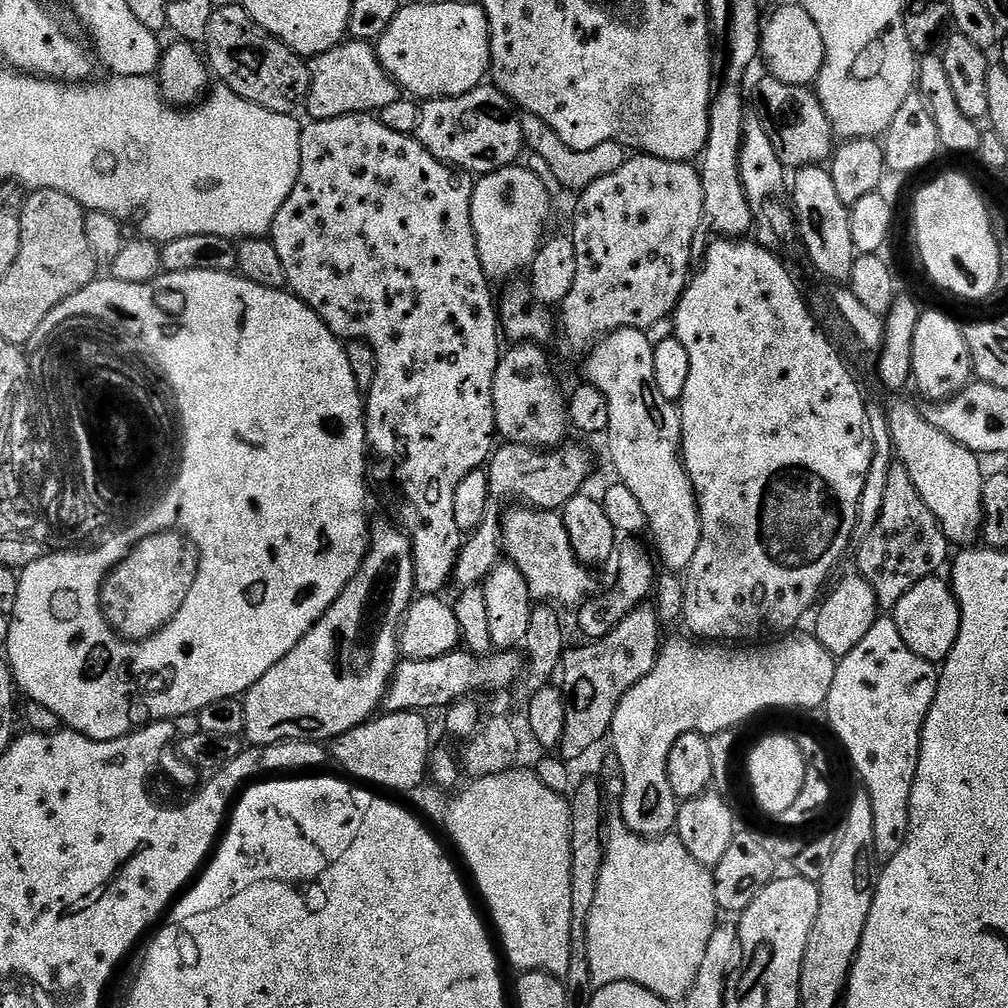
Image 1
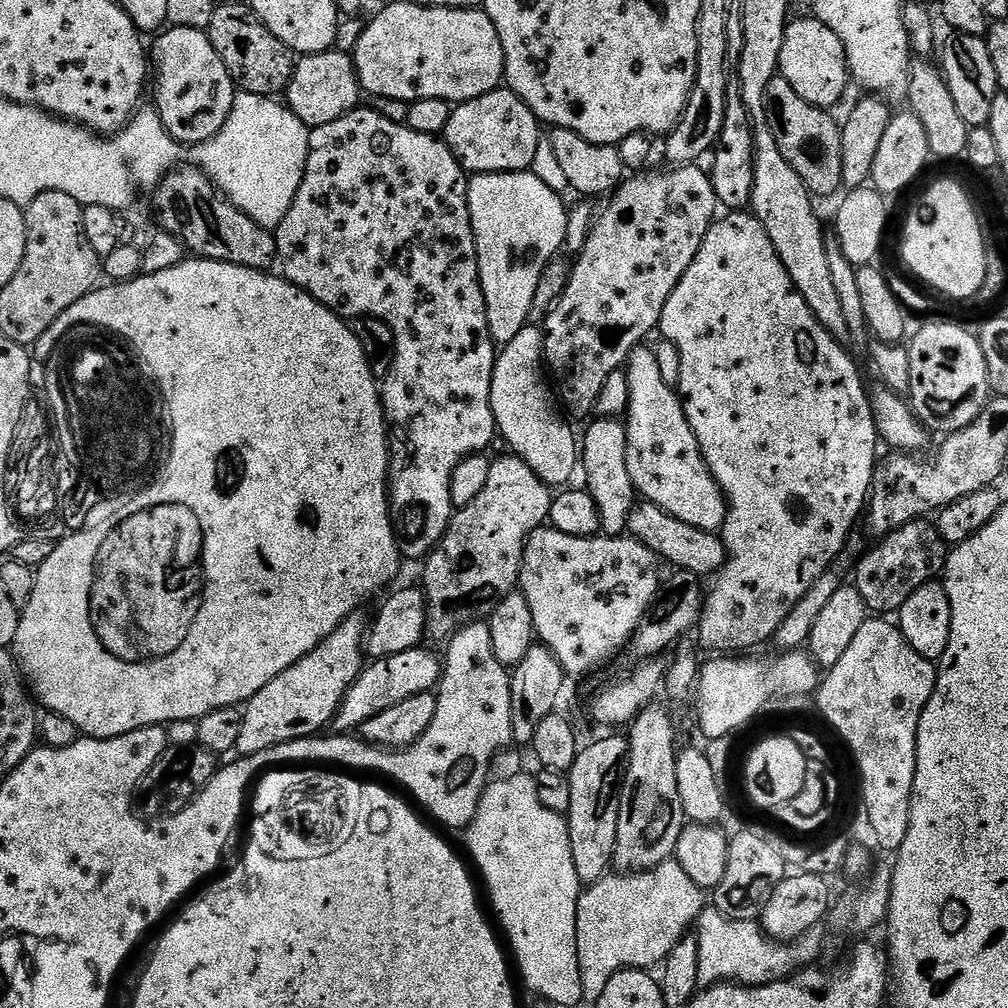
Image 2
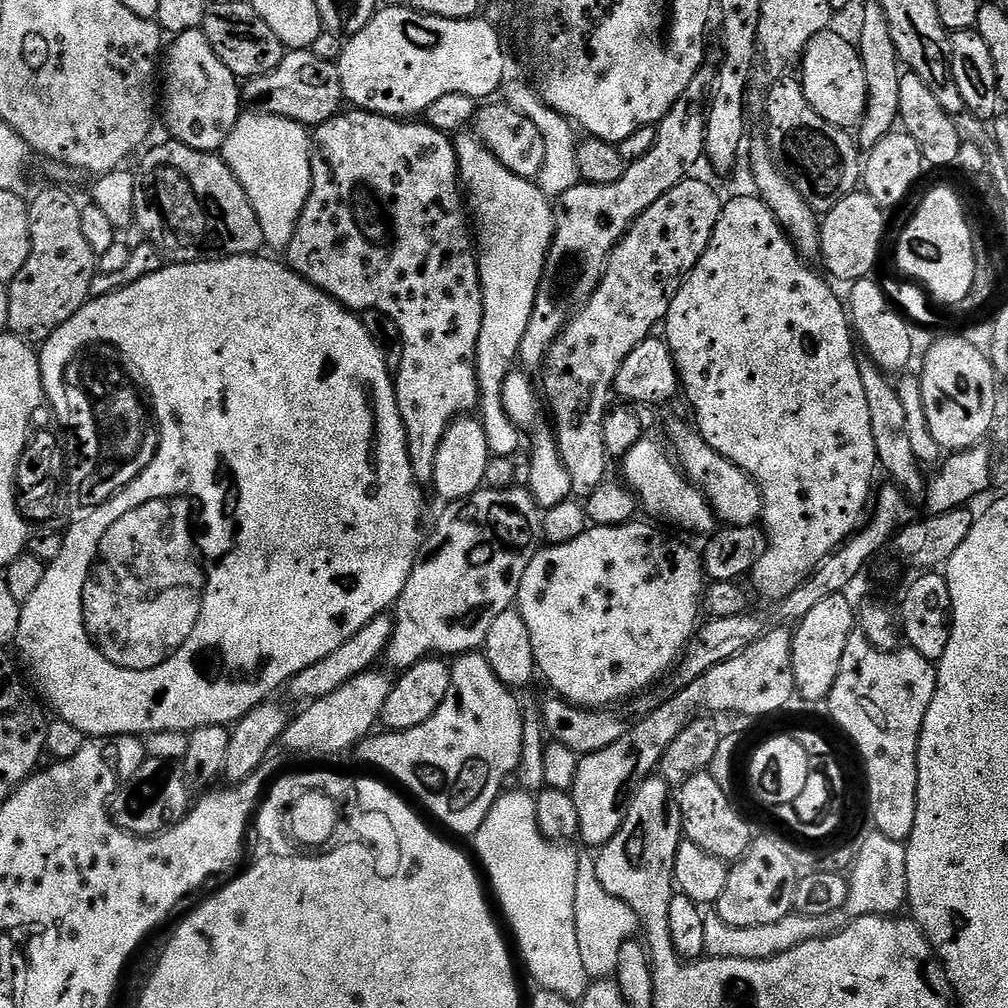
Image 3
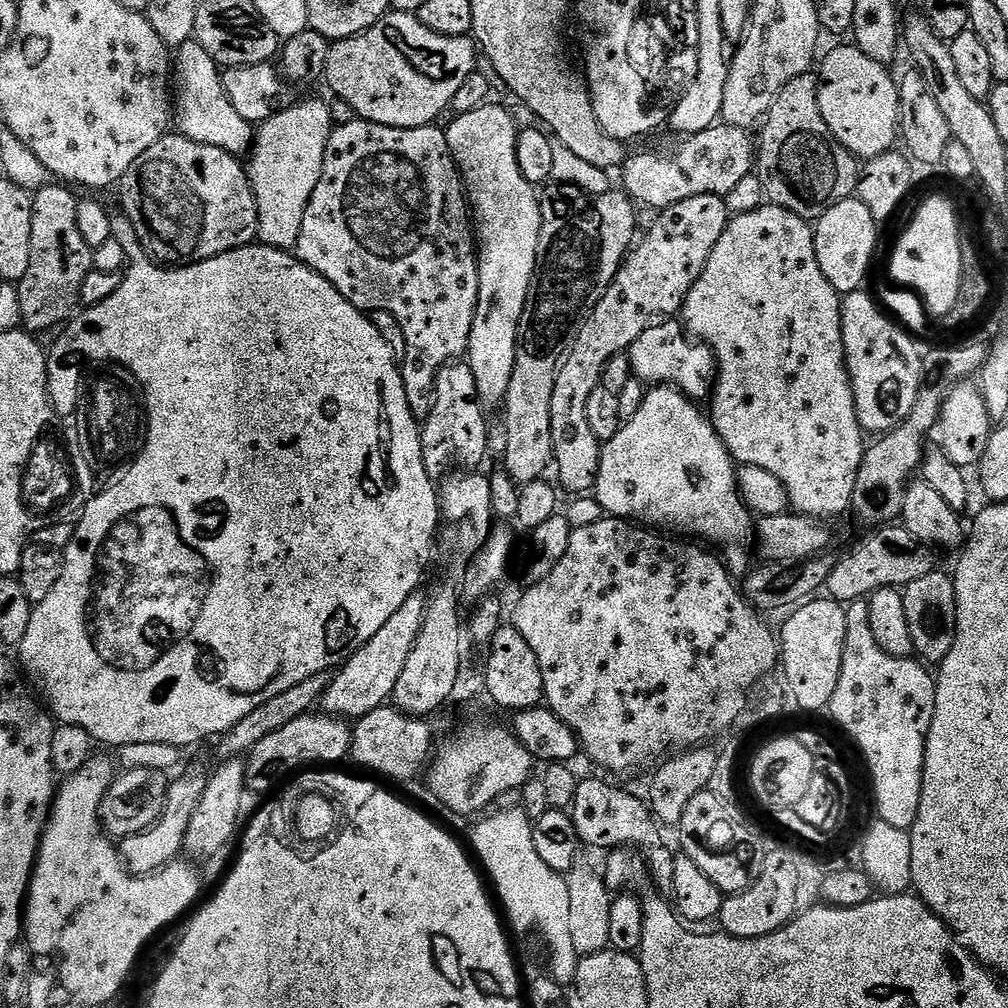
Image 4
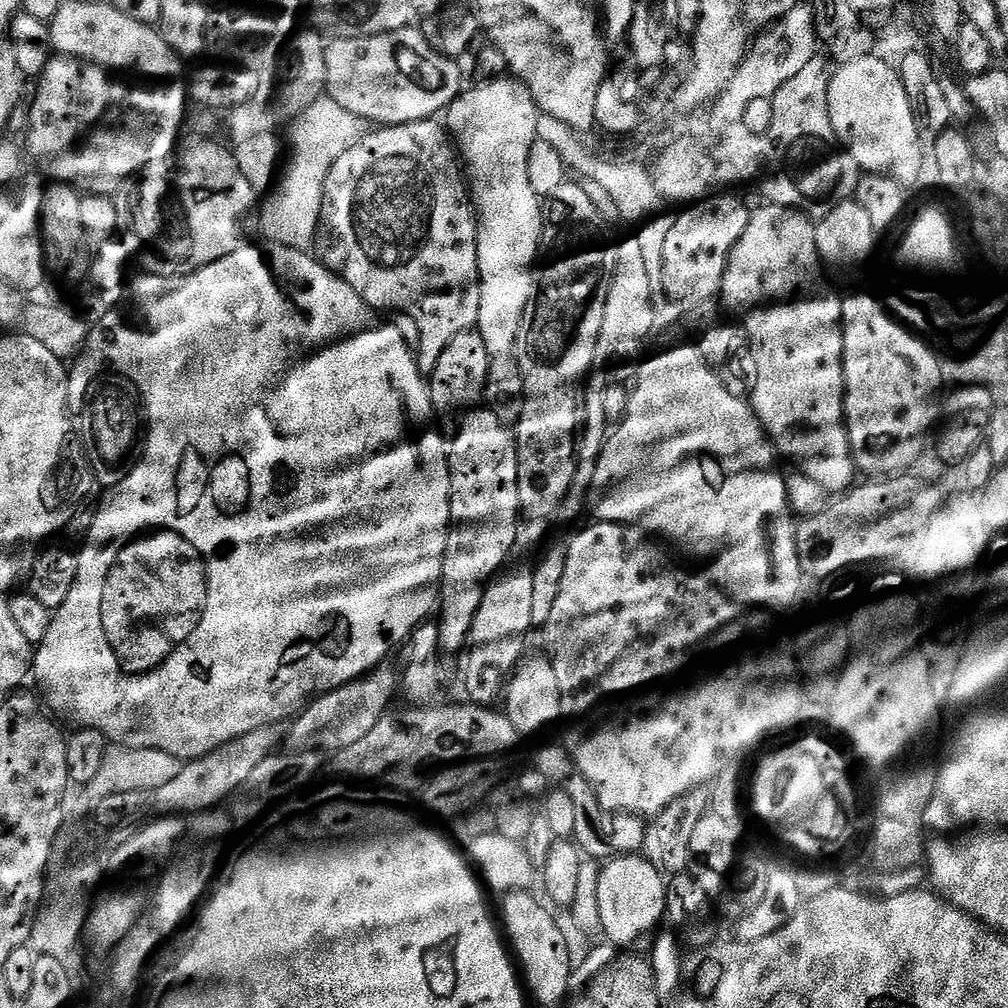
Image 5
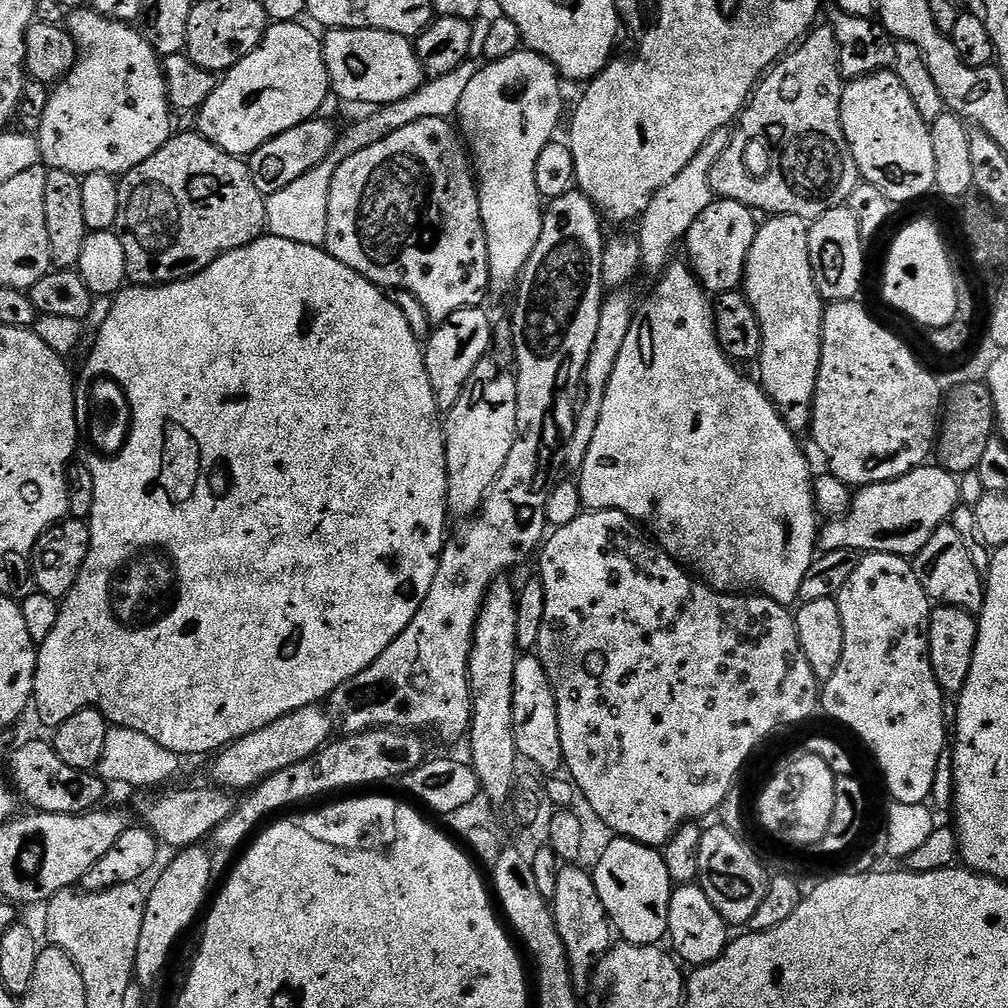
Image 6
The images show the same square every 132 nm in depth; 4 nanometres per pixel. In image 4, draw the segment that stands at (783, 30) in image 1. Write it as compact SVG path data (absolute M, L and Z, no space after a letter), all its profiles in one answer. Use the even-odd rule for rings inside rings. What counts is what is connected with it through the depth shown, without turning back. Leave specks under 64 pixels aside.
M855 46L836 48L822 60L819 61L821 64L820 72L818 71L818 110L822 118L826 118L826 126L830 126L834 138L842 142L847 152L864 162L881 156L884 152L893 151L900 136L900 90L894 76L892 80L891 74L888 73L889 69L874 62L874 58L866 58L866 54L862 54L862 50Z

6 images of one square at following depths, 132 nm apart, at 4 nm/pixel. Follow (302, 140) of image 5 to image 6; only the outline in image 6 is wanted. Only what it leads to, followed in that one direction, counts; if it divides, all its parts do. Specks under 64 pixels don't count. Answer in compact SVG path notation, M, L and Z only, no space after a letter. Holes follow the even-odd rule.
M470 58L458 66L458 70L450 70L450 74L442 74L435 78L425 79L424 85L406 99L393 104L377 107L365 120L349 126L337 139L332 153L314 170L302 174L298 182L290 182L286 190L278 190L278 194L267 197L266 214L268 215L267 231L278 238L286 238L290 242L303 244L324 244L326 238L326 222L328 221L328 203L330 202L330 186L336 173L336 167L347 156L353 156L358 150L366 150L366 146L374 146L382 138L402 130L402 126L410 126L410 122L422 122L422 118L438 118L448 120L456 116L458 106L462 102L462 94L470 87L470 81L478 70L475 59Z

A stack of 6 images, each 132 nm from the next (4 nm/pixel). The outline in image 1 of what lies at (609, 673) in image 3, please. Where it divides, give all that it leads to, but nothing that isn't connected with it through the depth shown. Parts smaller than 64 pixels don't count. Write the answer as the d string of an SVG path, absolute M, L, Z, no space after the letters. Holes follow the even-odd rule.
M531 506L512 507L516 508L503 513L500 521L502 552L511 564L522 570L522 578L526 578L533 601L551 602L556 606L584 604L589 595L587 592L592 588L592 576L588 573L591 571L574 554L563 515L556 510L541 510Z

